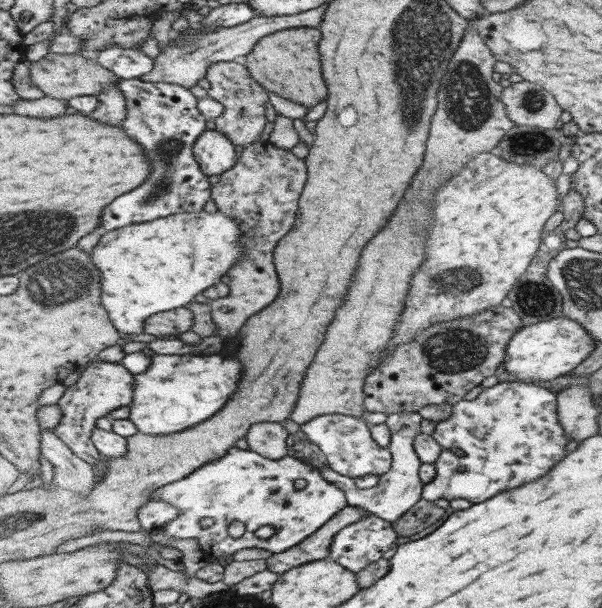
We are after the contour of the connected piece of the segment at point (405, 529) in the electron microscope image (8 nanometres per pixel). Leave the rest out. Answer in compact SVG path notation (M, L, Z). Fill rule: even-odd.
M422 498L412 510L405 512L405 515L397 522L393 522L393 527L400 533L401 540L406 541L408 536L413 536L420 530L427 530L429 526L437 524L447 516L447 510L439 508L435 503Z

